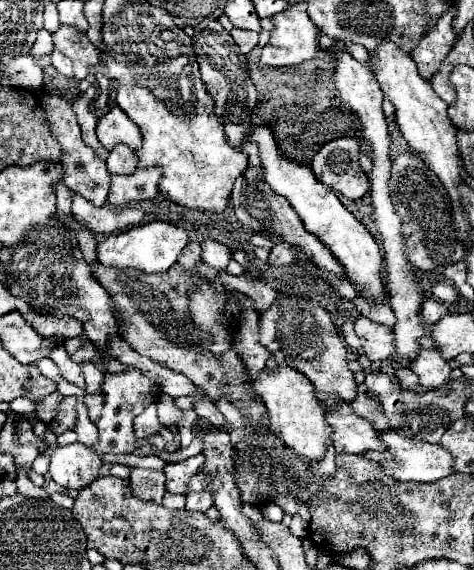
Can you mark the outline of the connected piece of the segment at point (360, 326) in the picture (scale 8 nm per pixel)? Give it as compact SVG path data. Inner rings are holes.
M368 318L356 320L354 322L354 330L358 334L358 338L362 340L362 348L364 354L376 362L376 360L386 360L394 354L396 350L396 336L388 326L382 324L374 324Z

